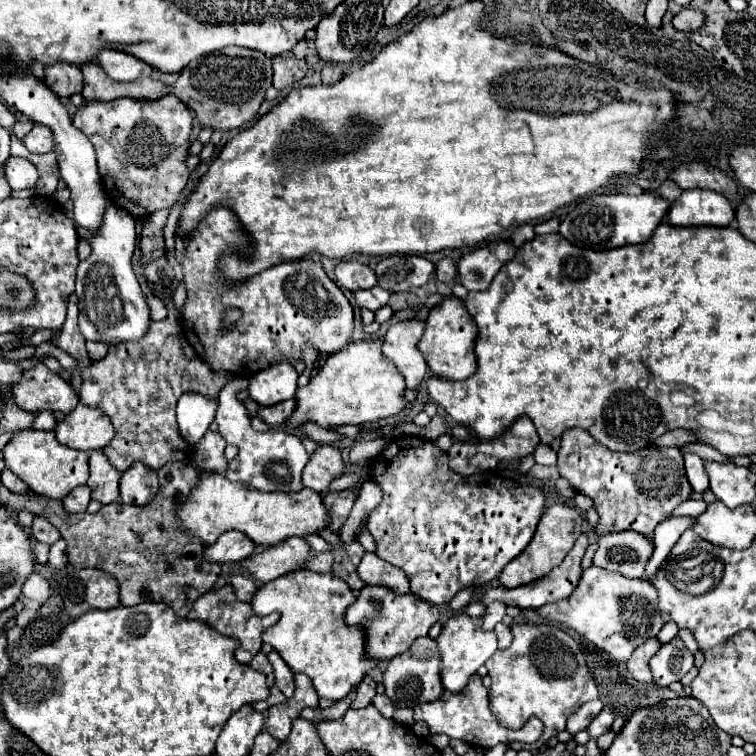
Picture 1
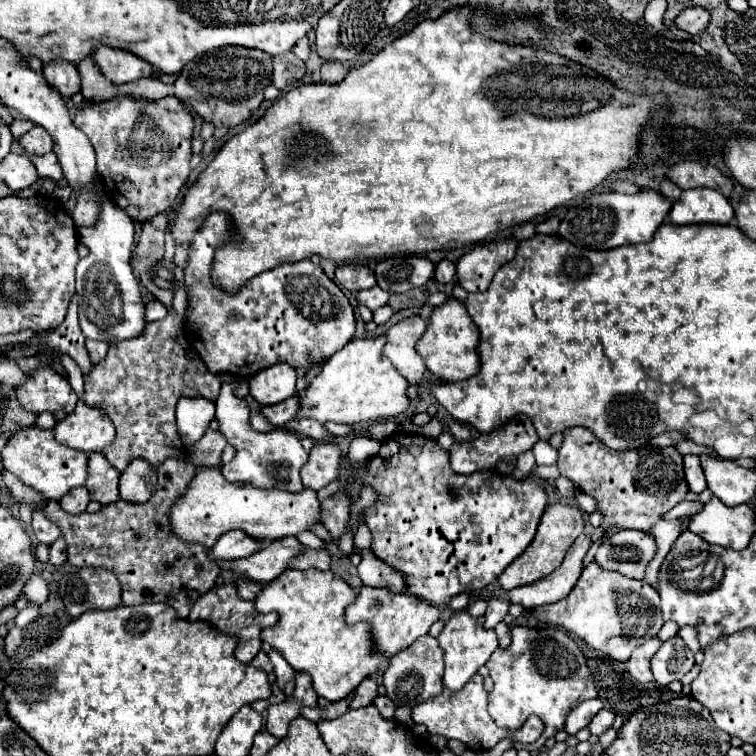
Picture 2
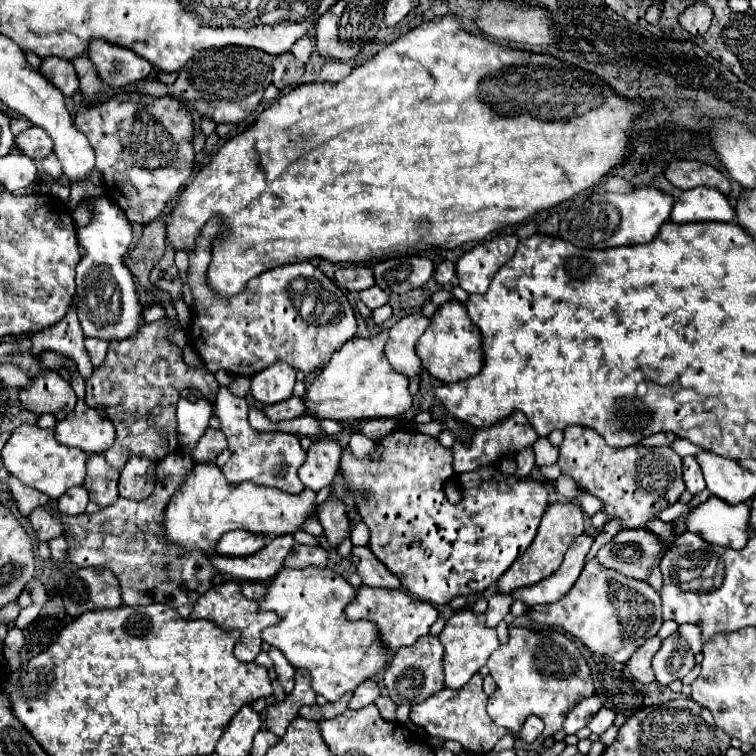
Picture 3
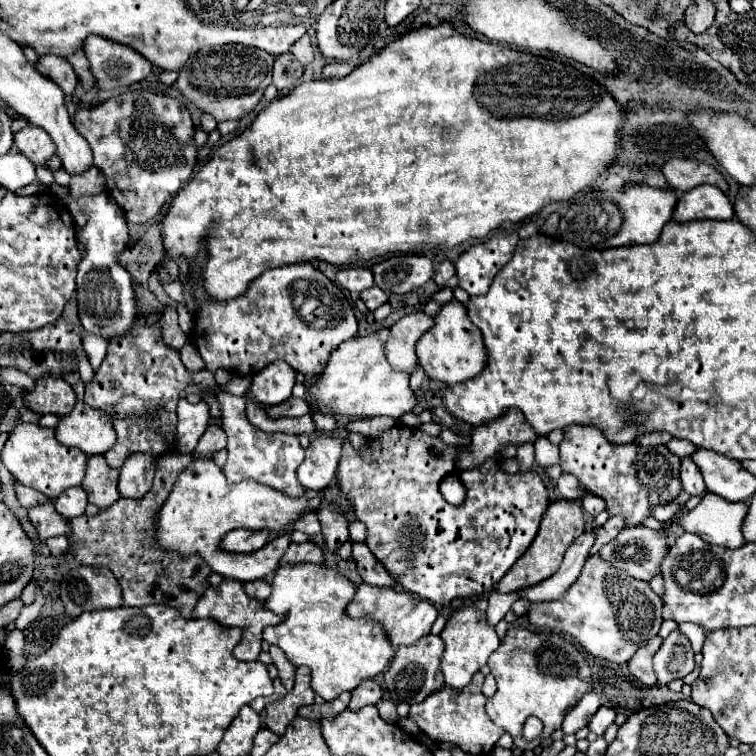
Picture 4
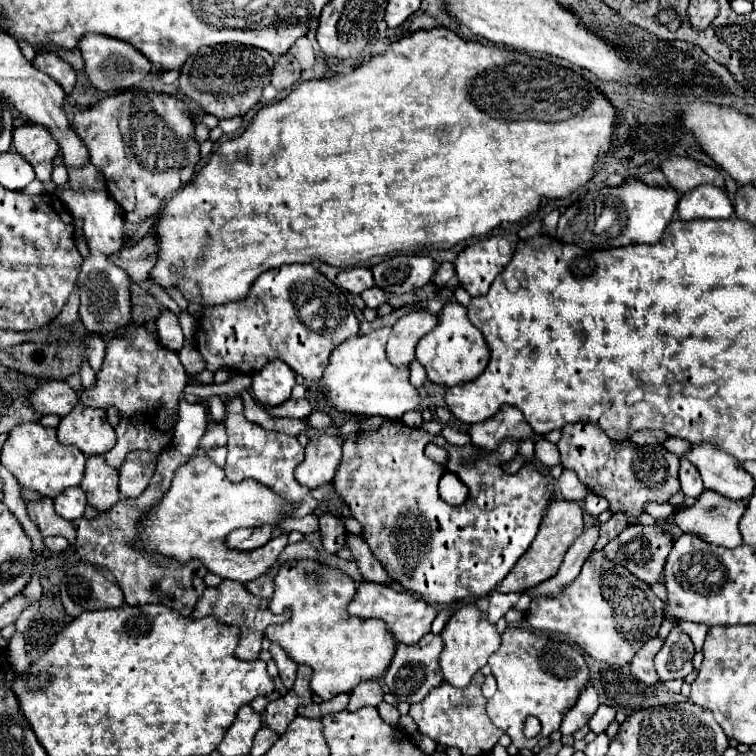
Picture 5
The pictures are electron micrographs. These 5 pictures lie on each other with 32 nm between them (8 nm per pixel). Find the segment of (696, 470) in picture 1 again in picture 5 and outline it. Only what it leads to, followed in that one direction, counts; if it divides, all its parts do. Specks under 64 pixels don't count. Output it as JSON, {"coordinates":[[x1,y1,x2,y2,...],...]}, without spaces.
{"coordinates":[[686,458,680,460,680,484,682,484,682,492,686,496,700,496,700,492,704,492,704,484,702,484,702,476,698,472,698,468,688,462]]}

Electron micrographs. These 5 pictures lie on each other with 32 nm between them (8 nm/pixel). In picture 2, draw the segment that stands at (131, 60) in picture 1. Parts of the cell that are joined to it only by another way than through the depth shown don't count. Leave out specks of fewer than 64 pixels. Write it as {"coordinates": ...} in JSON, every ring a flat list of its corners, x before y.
{"coordinates":[[98,46,94,52,94,62,104,72,104,76,116,84,152,76,152,66,146,60,140,60,138,56,118,48]]}

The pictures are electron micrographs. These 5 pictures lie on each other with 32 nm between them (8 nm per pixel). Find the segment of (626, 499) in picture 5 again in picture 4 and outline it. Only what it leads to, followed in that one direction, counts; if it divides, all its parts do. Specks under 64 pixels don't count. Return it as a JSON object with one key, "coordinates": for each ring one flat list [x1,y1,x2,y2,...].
{"coordinates":[[588,426,564,428,564,440,560,442,560,466,562,472,576,476,586,492,602,498,610,516,620,514,626,526,642,526,642,522,652,516,652,506,668,504,682,492,680,458,666,446,612,446,604,436,600,436,600,432,596,432,596,428]]}

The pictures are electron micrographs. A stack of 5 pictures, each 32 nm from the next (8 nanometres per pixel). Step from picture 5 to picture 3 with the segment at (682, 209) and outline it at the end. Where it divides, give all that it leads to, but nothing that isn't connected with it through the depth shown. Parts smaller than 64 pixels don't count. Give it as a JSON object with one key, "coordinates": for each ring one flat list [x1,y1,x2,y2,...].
{"coordinates":[[716,188,684,190,676,200,670,220,676,224,688,222,732,222,734,208]]}

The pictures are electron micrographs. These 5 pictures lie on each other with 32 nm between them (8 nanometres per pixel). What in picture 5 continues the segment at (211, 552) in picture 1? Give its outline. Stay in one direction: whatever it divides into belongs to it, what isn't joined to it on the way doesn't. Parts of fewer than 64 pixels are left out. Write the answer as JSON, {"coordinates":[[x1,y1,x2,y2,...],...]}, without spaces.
{"coordinates":[[238,528,226,536,226,546,230,550,256,550,272,538,272,528]]}

